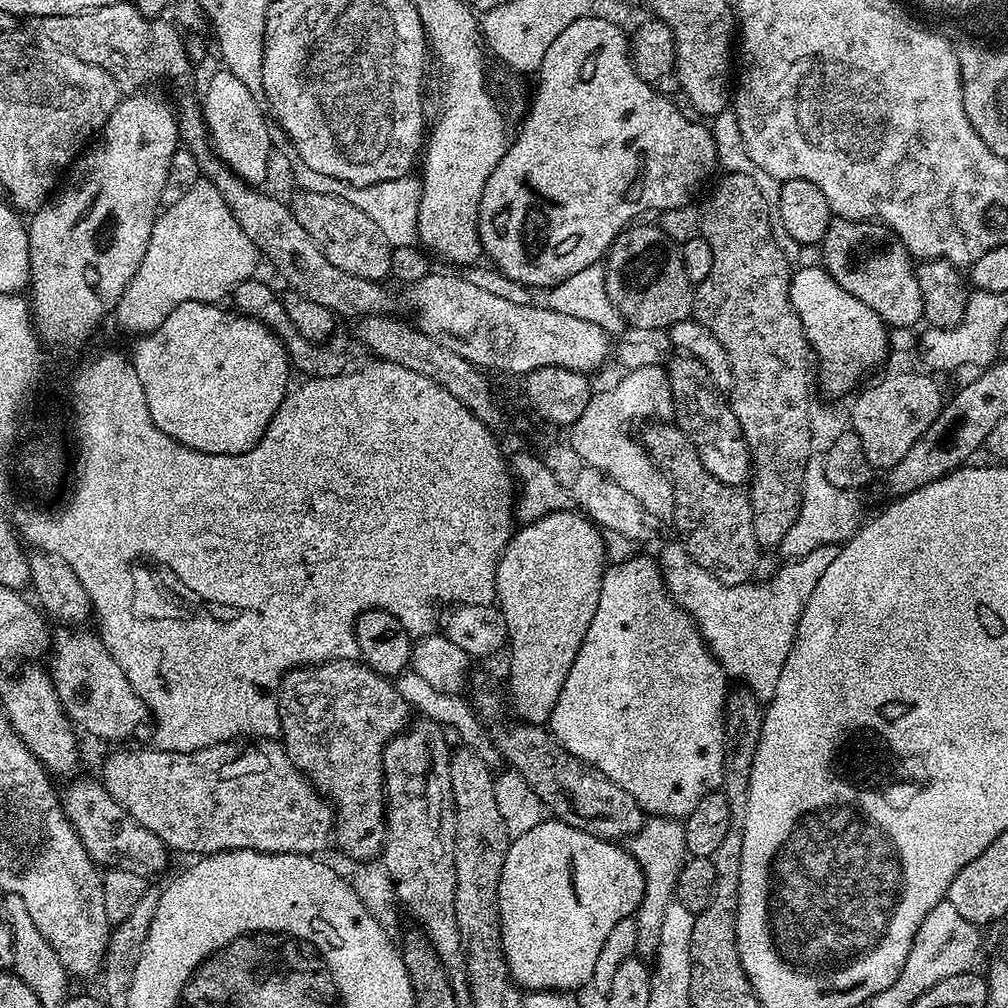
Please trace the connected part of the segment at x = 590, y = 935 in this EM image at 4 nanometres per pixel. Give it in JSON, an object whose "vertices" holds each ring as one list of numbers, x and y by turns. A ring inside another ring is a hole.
{"vertices":[[544,818,532,830,527,830,509,843,508,852,504,856,504,865,500,870,500,879,494,889,494,907,498,917,498,943,502,953,502,963,513,984,528,992,572,992,591,981,601,946,612,927,625,919,627,912,624,911,628,907,632,907,632,910,639,909,644,897,644,873,640,870,637,857,627,856,620,847,619,843,591,836,555,818]]}

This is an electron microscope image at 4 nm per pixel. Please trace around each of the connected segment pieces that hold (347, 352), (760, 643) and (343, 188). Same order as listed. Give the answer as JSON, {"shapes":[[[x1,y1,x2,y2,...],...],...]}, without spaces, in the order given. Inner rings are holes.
{"shapes":[[[260,278,244,280,236,285,230,293,230,300,236,303,233,304,235,311,239,312,241,316,248,316,252,320,264,324,265,327,271,330,283,344,289,361,291,361,295,367,297,364,297,366,305,372,303,374,305,377,340,376,343,372,349,371,357,362,365,359,365,349,361,347,351,335,348,337,336,334,325,340,322,344,312,344,302,334,298,334,298,330,290,322,288,309,285,308,283,299,281,299,279,295,276,297,275,294,260,281]],[[673,542,661,556,658,556,658,564,662,569,662,580,666,585,668,595,680,609,688,613,716,663,731,679,733,676,734,679,741,680,744,683,741,685,751,692,757,701,767,702,774,698,776,680,792,649,792,643,796,637,796,627,800,621,804,604,810,598,810,594,814,594,814,586,818,586,818,578,822,578,822,574,826,574,827,568,830,567,830,562,834,562,834,558,838,558,840,549,839,544,818,546,818,550,810,550,810,554,806,554,800,560,781,563,781,568,769,580,764,580,761,584,756,584,757,582,747,584,718,582,709,572,702,570,702,566,692,563,687,552,676,542]],[[409,174,402,178,390,178,386,182,378,182,370,186,356,187,355,184,345,184,343,180,335,180,329,176,323,177,322,191,327,196,339,196,348,204,352,204,382,234,382,238,392,248,401,248,402,246,413,246,418,240,418,206,422,198,419,179,415,175]]]}

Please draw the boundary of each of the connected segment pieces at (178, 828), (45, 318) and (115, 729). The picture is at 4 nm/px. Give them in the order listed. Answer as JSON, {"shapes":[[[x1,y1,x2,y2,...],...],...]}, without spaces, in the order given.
{"shapes":[[[272,738,215,744,193,752,162,752,155,746,112,752,104,760,102,783,114,802,123,806,173,853,211,854,249,848,255,852,320,854,330,844,330,812,325,801,310,781,296,771,288,761,288,753]],[[128,94,121,99,95,143,71,165,63,181,64,192,57,191,27,221,30,320,48,340,87,341,87,336,115,313,130,278,138,274,138,266,146,258,152,227,162,208,172,155,178,147,178,116,166,101,144,95,148,94]],[[60,626,53,631,50,640,50,651,48,657,50,656,50,666,48,666,48,673,52,679,52,684,55,686,56,696,60,700,60,704,64,708,65,716,68,717,69,721,75,726,79,726,88,734,96,737,102,738,104,740,124,740,131,736,131,734,136,733,146,722,149,723,150,713,145,705,145,702,136,691,133,690,132,684,127,678,125,678,125,672,118,665,118,662,114,661,113,656,109,653,109,650,104,645,104,641,101,640,95,633,88,633,88,631,82,628,75,628,72,626]]]}

